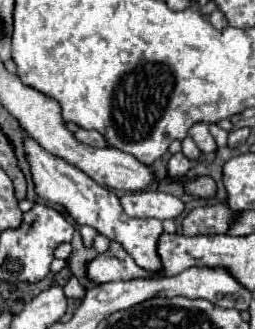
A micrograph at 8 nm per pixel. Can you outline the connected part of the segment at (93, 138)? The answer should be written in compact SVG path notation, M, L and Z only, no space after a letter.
M79 129L73 133L73 137L85 145L91 145L91 147L105 147L107 141L105 137L101 137L101 133L97 131L85 131L85 129Z

